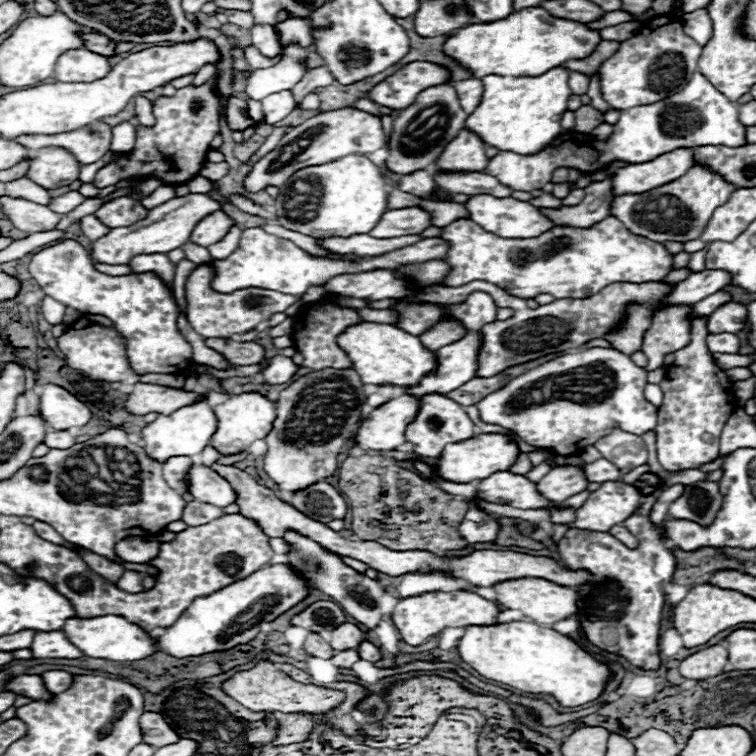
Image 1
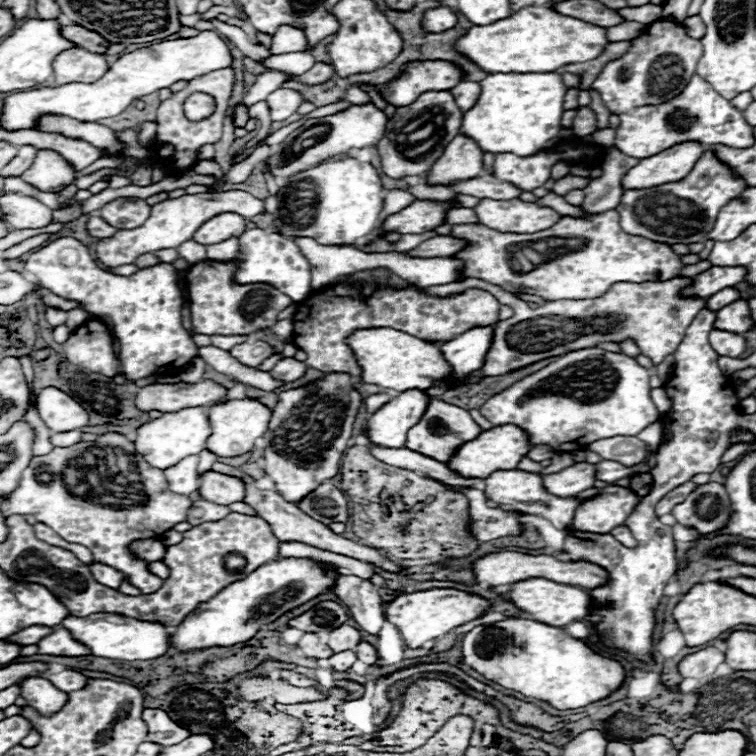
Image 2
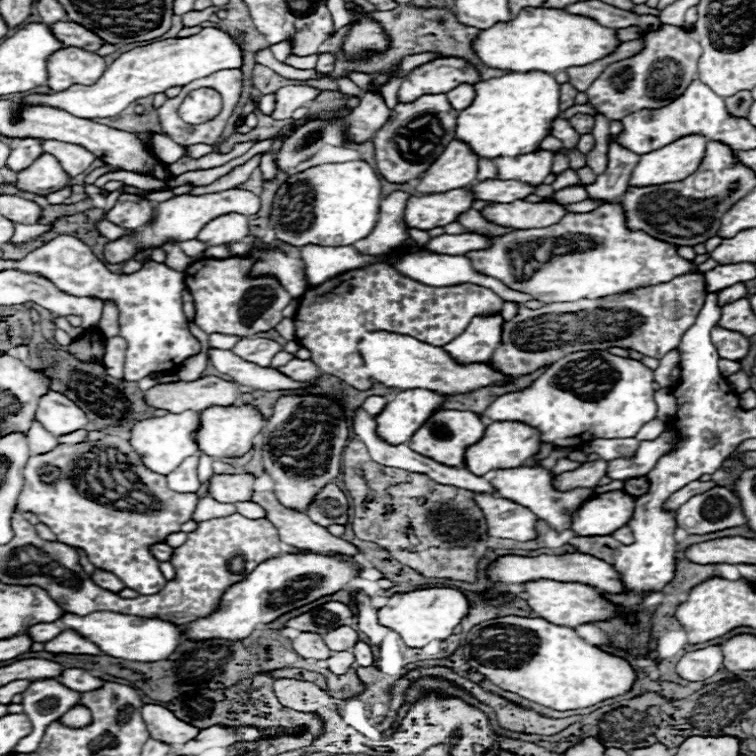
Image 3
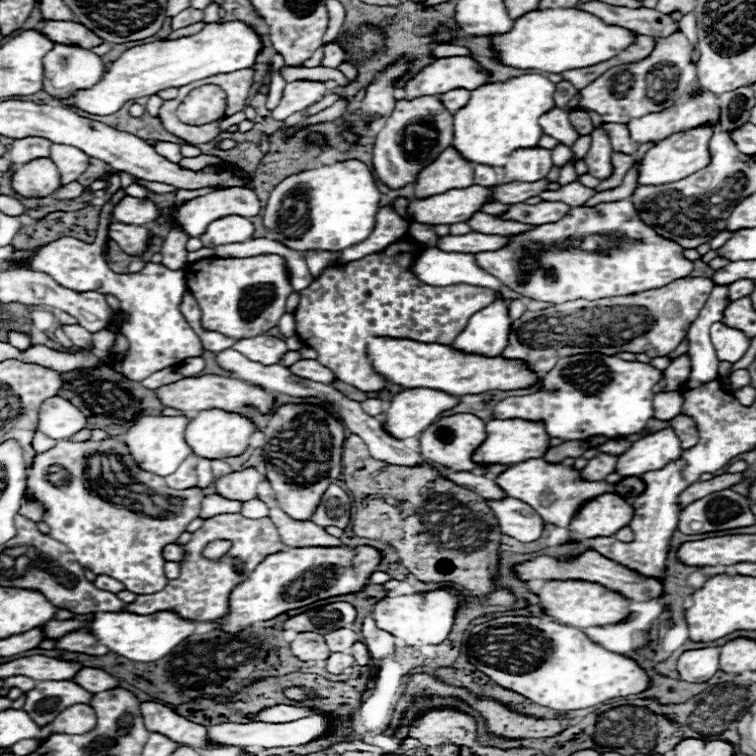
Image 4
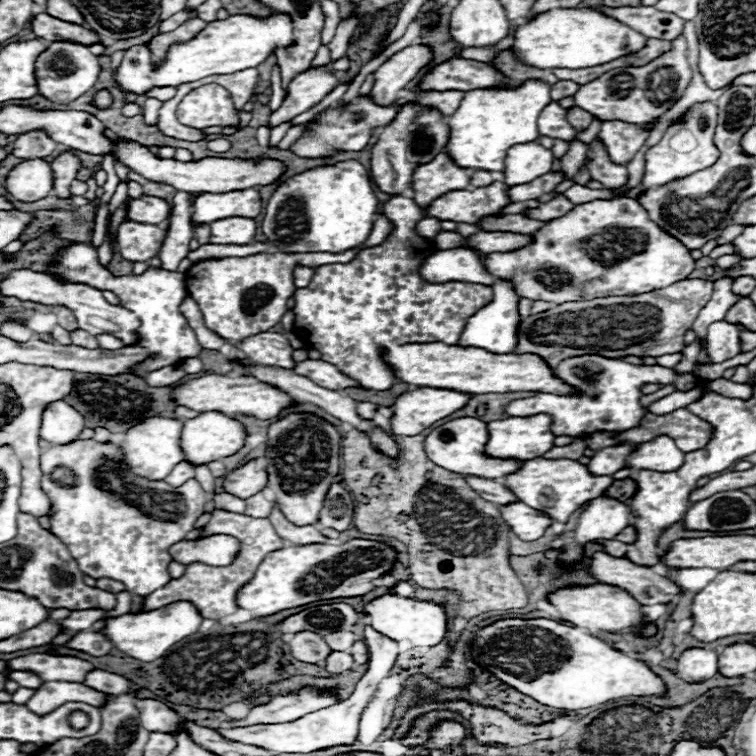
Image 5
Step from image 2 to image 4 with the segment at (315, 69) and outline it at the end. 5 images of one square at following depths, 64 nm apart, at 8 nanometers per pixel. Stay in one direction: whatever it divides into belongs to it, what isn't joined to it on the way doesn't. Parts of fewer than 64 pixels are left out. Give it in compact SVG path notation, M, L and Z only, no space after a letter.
M328 42L324 46L324 60L322 60L322 66L328 66L328 68L336 68L340 62L344 60L344 50L338 42Z

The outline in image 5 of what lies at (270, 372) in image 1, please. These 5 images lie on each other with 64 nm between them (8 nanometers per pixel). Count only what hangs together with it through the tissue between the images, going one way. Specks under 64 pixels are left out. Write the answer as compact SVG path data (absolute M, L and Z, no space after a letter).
M304 360L304 362L298 362L294 372L300 374L300 376L310 378L312 382L316 382L318 386L328 388L328 390L360 388L360 384L354 378L342 374L336 366L332 366L328 362L320 362L320 360Z

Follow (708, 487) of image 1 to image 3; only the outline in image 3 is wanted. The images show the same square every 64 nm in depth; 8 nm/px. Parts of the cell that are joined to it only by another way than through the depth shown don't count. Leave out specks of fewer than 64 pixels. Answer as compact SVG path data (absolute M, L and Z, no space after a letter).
M718 486L690 498L684 506L680 506L676 510L676 522L678 528L688 534L708 534L744 526L748 520L744 518L746 514L740 504L740 498L732 490Z

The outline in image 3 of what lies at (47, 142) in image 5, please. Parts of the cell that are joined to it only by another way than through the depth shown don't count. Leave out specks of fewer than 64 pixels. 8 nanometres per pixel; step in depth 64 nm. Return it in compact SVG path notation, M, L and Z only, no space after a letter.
M22 138L22 140L14 142L6 164L14 172L20 172L26 166L30 166L40 154L44 154L44 150L42 150L42 142L38 138Z

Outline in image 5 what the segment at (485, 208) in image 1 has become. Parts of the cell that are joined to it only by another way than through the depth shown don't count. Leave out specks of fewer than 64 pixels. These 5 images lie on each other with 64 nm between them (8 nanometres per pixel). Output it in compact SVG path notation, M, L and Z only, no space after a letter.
M554 194L554 198L550 202L540 204L534 210L524 210L524 214L530 216L530 218L534 218L534 220L554 220L554 218L560 218L566 212L570 212L572 206L574 204L564 194Z

